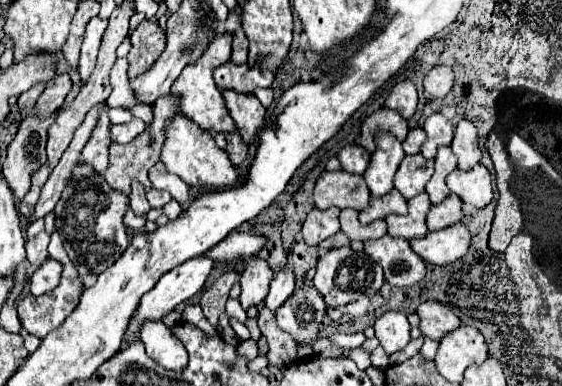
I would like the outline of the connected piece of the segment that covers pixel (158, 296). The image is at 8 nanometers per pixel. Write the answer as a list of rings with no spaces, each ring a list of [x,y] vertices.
[[[197,256],[197,258],[193,258],[185,264],[169,270],[169,274],[165,274],[165,278],[161,278],[161,282],[157,282],[157,286],[153,290],[149,290],[149,294],[145,294],[145,298],[141,298],[141,306],[137,308],[137,314],[133,314],[133,318],[129,322],[129,328],[125,332],[125,338],[127,340],[137,338],[139,330],[141,330],[141,324],[145,320],[161,320],[165,314],[175,310],[177,304],[181,304],[181,302],[189,300],[193,294],[197,294],[205,286],[211,270],[213,270],[213,260],[207,258],[207,256]]]

